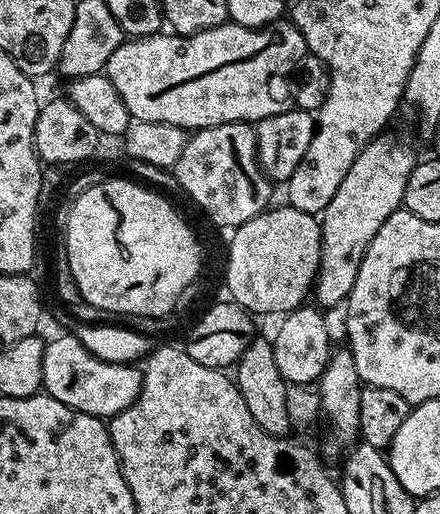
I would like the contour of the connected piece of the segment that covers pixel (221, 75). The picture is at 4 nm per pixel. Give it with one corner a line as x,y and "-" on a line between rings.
279,19
273,25
263,25
260,29
249,29
243,25
223,23
211,29
193,33
190,37
179,37
163,31
155,33
153,37
136,37
123,40
122,45
116,47
116,51
112,51
112,59
108,59
104,72
107,79
112,83
112,87
116,87
116,91
120,91
120,99
124,99
124,107
128,107
130,116
134,121
168,123
180,127
184,131
197,131
224,123
236,123
237,121
257,123
263,121
266,117
271,117
291,108
292,85
290,89
290,76
293,75
294,68
297,65
299,68
305,62
307,56
308,50
304,43
304,35
300,35
300,31
294,26
294,22
289,19

